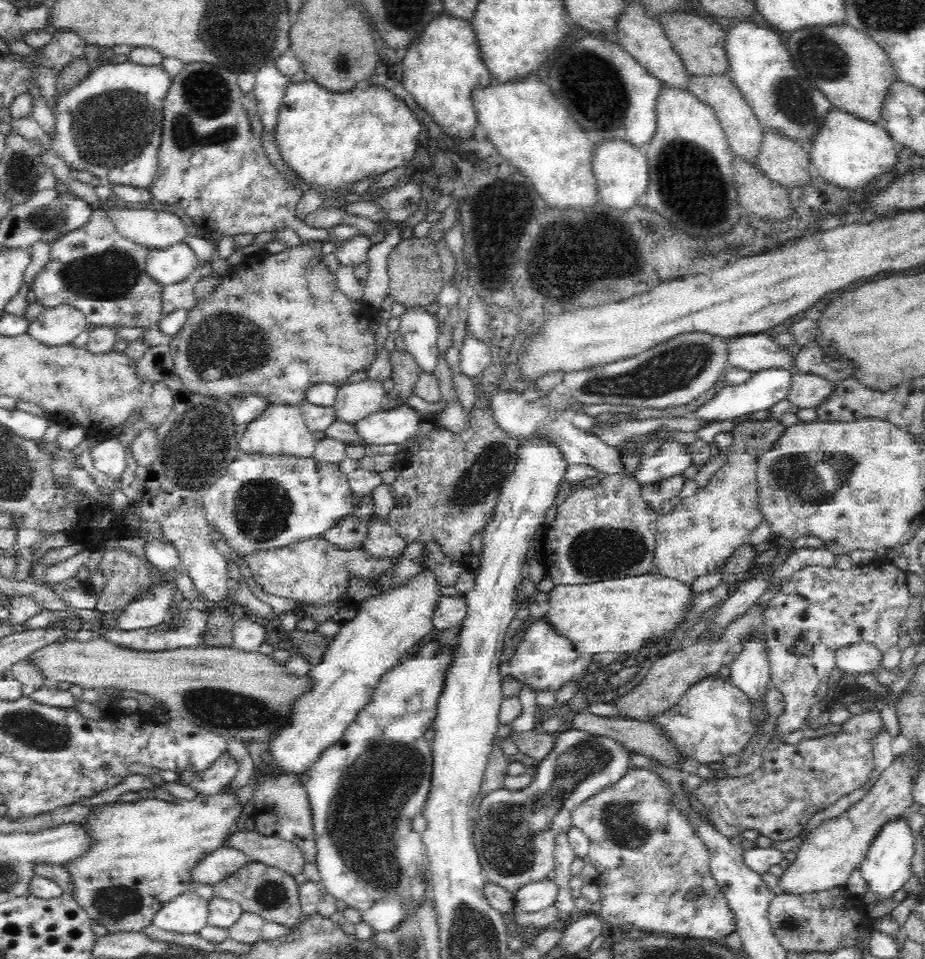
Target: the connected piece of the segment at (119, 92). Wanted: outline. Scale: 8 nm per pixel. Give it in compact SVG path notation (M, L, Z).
M122 62L104 64L89 70L78 84L57 92L53 102L54 132L46 134L48 144L58 160L71 169L91 172L104 182L148 189L158 167L157 150L161 143L163 98L171 78L160 66Z

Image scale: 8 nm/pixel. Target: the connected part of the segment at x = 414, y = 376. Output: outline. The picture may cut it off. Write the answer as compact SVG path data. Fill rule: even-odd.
M396 350L390 352L390 364L392 365L392 381L394 390L398 393L398 399L407 399L414 390L421 369L417 366L410 352Z

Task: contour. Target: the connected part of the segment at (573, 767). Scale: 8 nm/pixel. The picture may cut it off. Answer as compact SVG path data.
M560 730L554 750L541 760L532 771L532 782L528 788L511 791L506 788L490 791L482 796L480 806L474 810L472 835L483 873L488 881L504 887L513 894L530 882L544 880L555 871L554 850L556 835L569 832L572 810L581 802L598 794L605 786L616 784L632 767L630 749L616 739L578 730Z

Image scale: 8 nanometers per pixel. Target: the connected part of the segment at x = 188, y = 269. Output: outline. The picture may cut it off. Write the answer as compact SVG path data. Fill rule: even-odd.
M183 241L165 249L149 249L145 269L148 276L163 287L184 280L199 264L195 253Z

